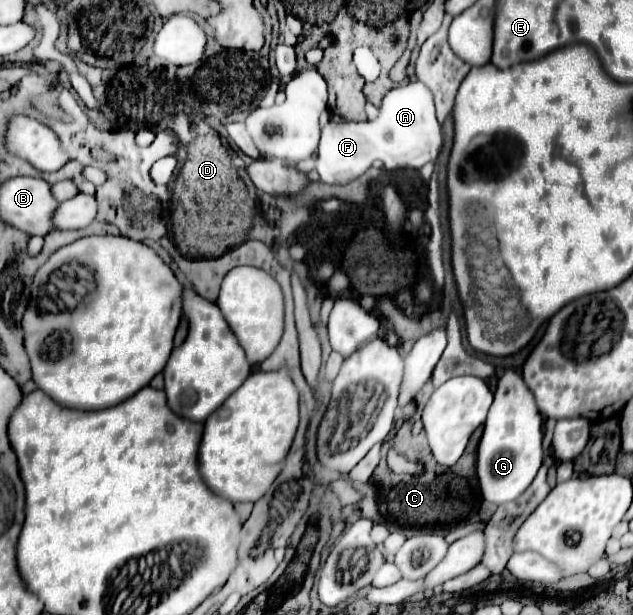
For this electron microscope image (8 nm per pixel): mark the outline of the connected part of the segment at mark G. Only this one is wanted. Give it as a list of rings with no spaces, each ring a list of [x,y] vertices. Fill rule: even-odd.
[[[507,369],[497,383],[495,401],[489,409],[485,431],[477,451],[477,477],[481,493],[491,503],[507,503],[517,499],[537,475],[543,461],[543,419],[535,407],[533,393],[525,387],[523,377]]]

